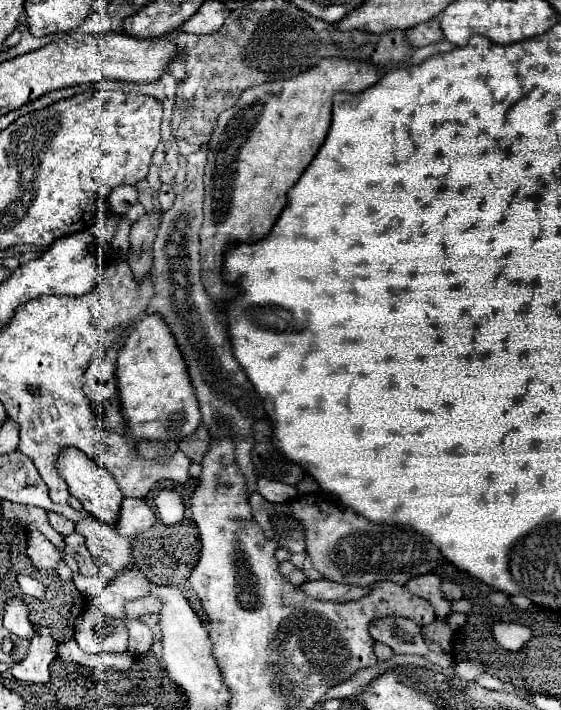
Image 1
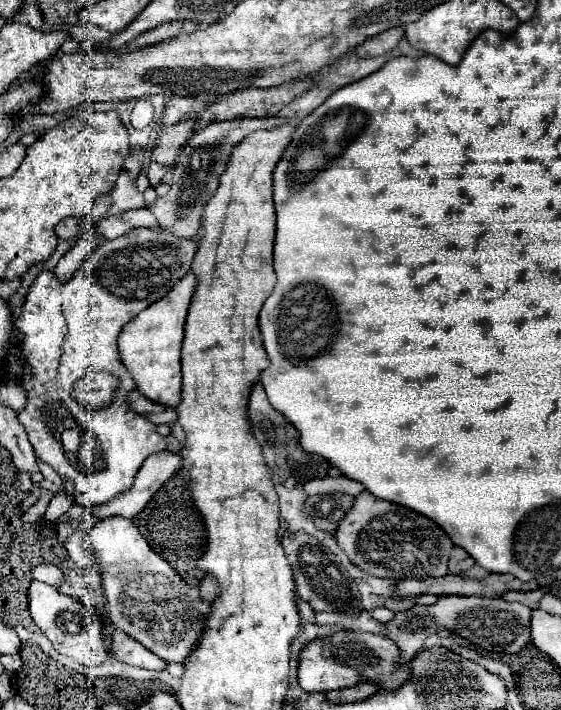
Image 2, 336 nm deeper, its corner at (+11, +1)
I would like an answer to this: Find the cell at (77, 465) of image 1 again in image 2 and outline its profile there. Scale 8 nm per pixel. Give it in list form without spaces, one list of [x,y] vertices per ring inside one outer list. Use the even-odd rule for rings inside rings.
[[[111,517],[99,521],[91,533],[91,543],[105,581],[105,599],[113,627],[123,629],[167,663],[185,665],[185,659],[189,659],[189,653],[197,647],[205,631],[205,613],[209,613],[211,605],[201,599],[199,587],[187,585],[185,579],[149,547],[131,519]]]

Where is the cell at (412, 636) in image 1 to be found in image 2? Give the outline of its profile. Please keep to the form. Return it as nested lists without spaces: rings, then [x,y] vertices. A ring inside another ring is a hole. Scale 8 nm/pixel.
[[[285,531],[283,549],[293,567],[293,577],[297,581],[301,599],[307,601],[315,611],[329,611],[329,613],[341,611],[341,613],[349,613],[349,615],[361,611],[357,585],[353,583],[345,565],[339,561],[339,557],[329,547],[325,547],[321,541],[317,541],[309,533]]]

